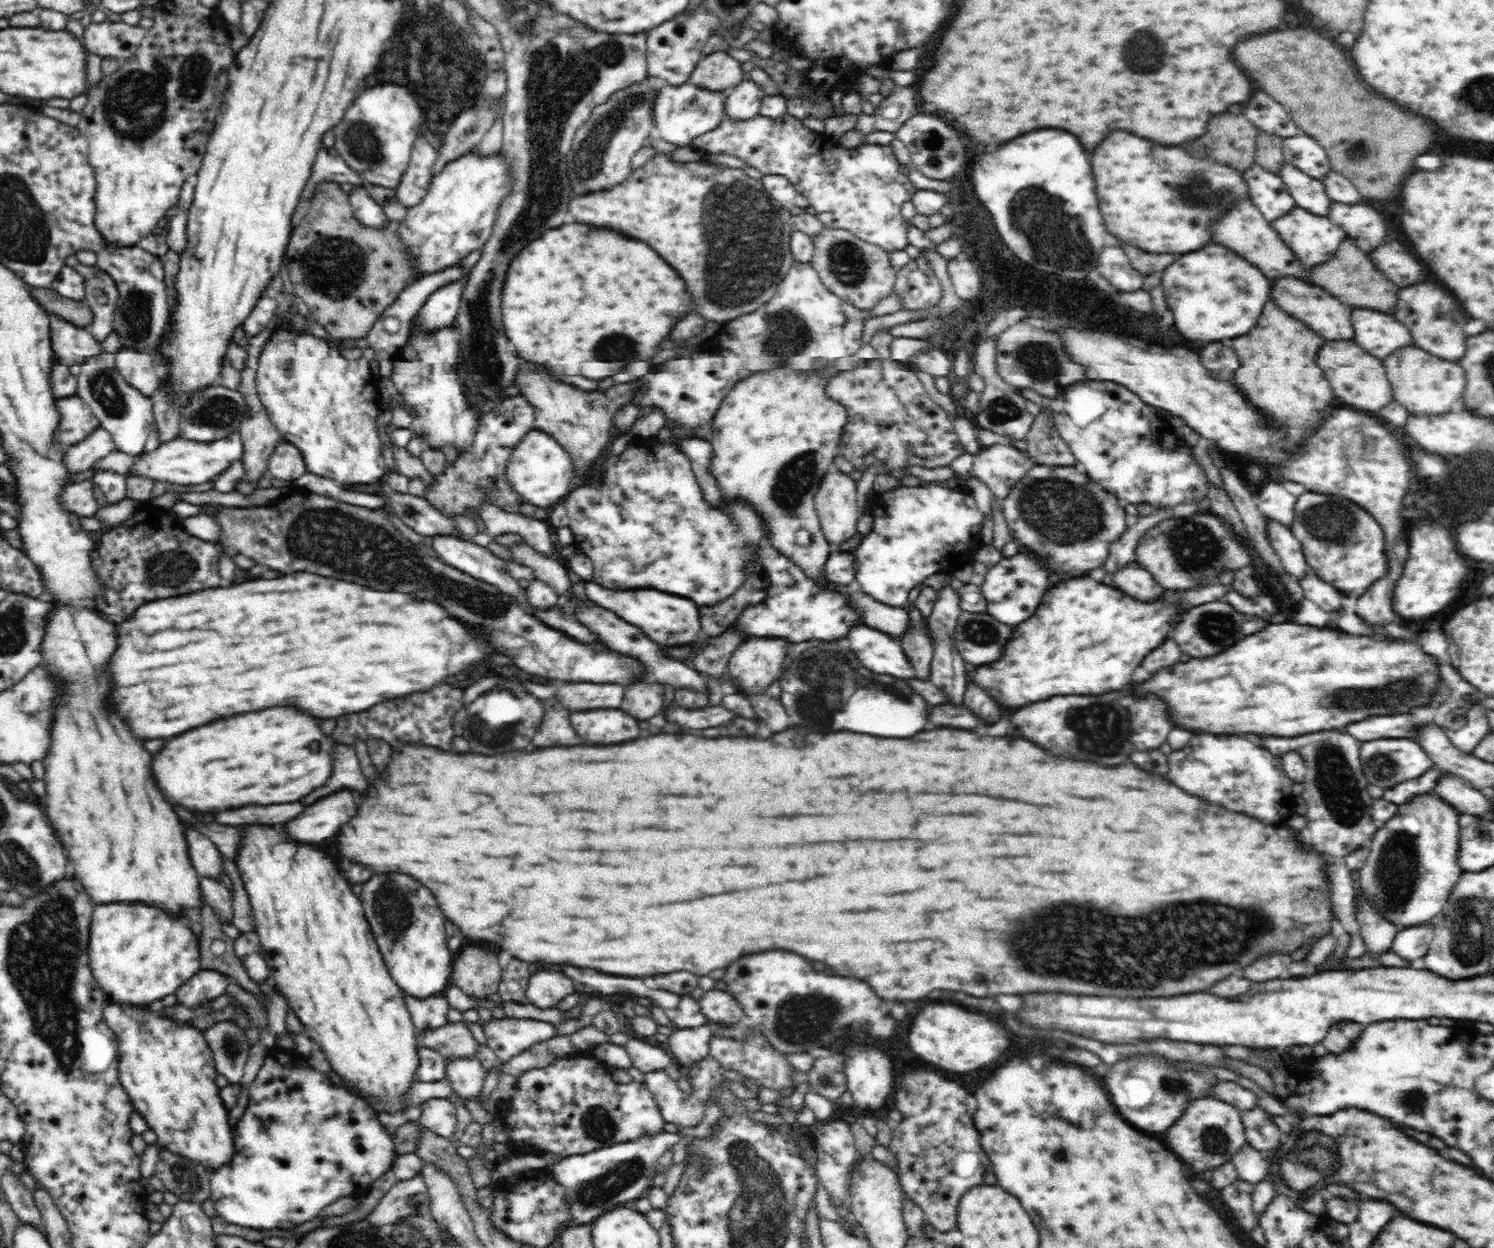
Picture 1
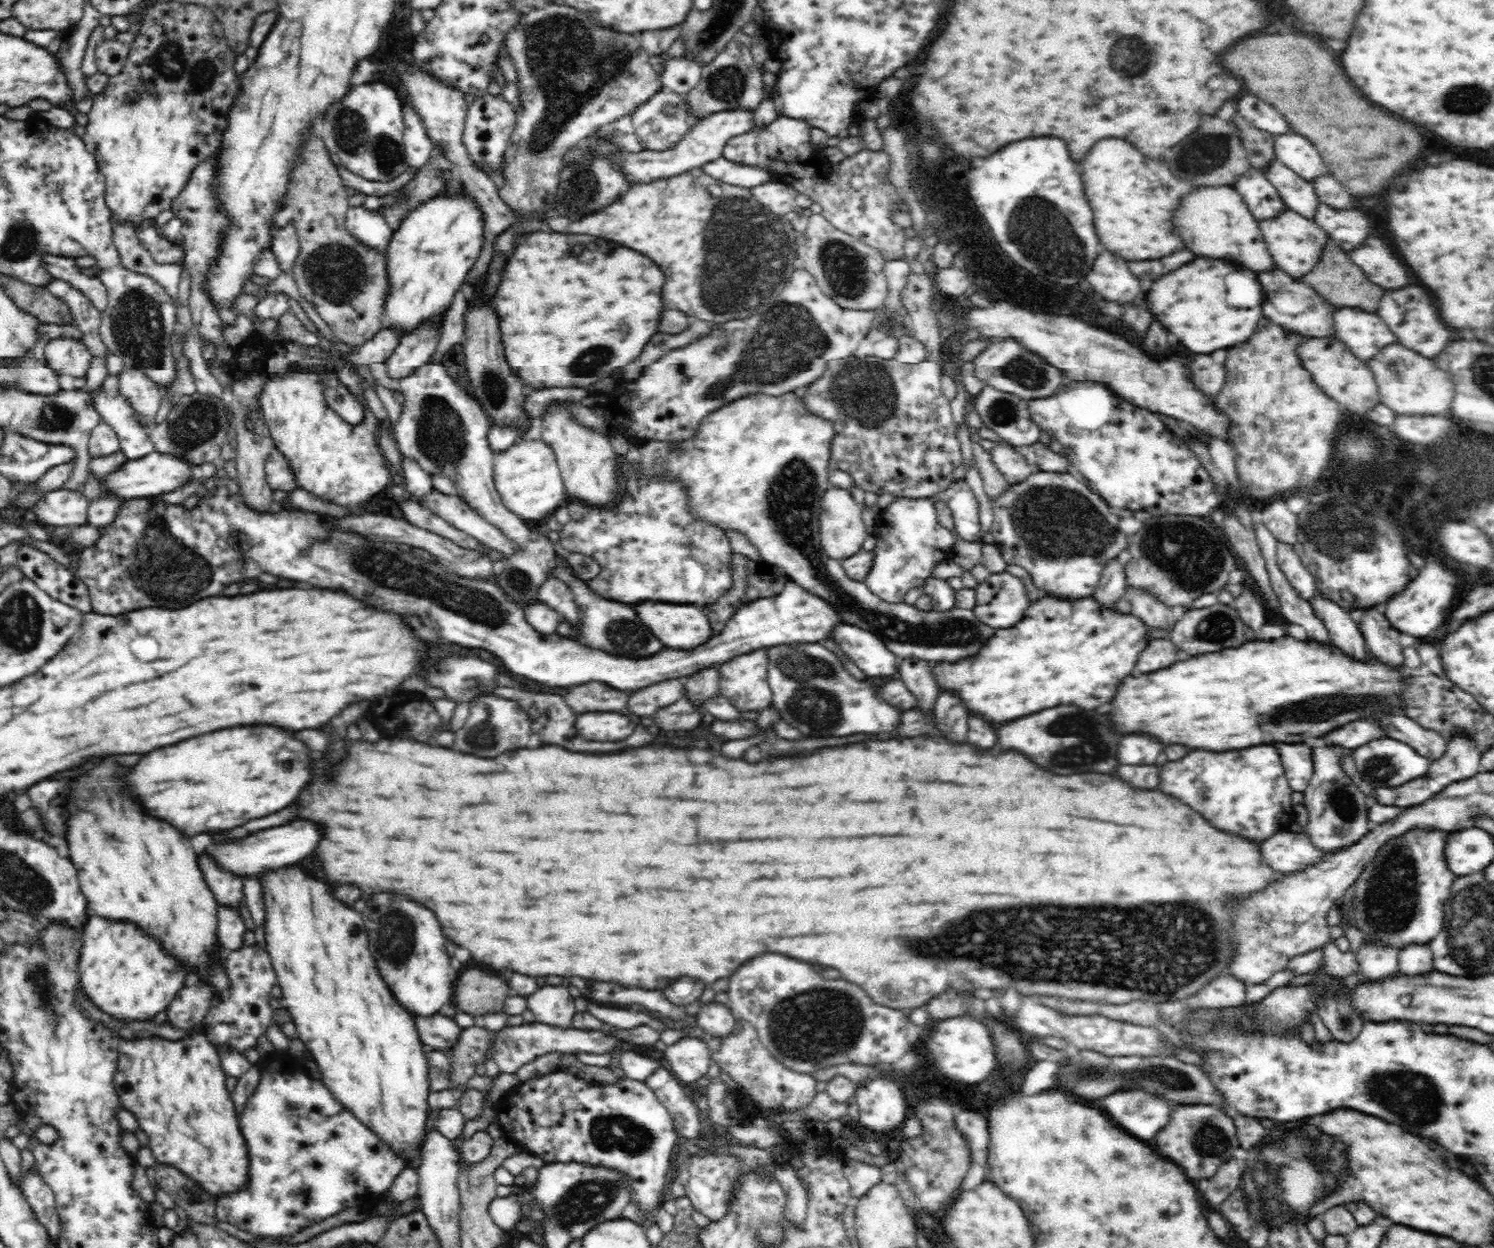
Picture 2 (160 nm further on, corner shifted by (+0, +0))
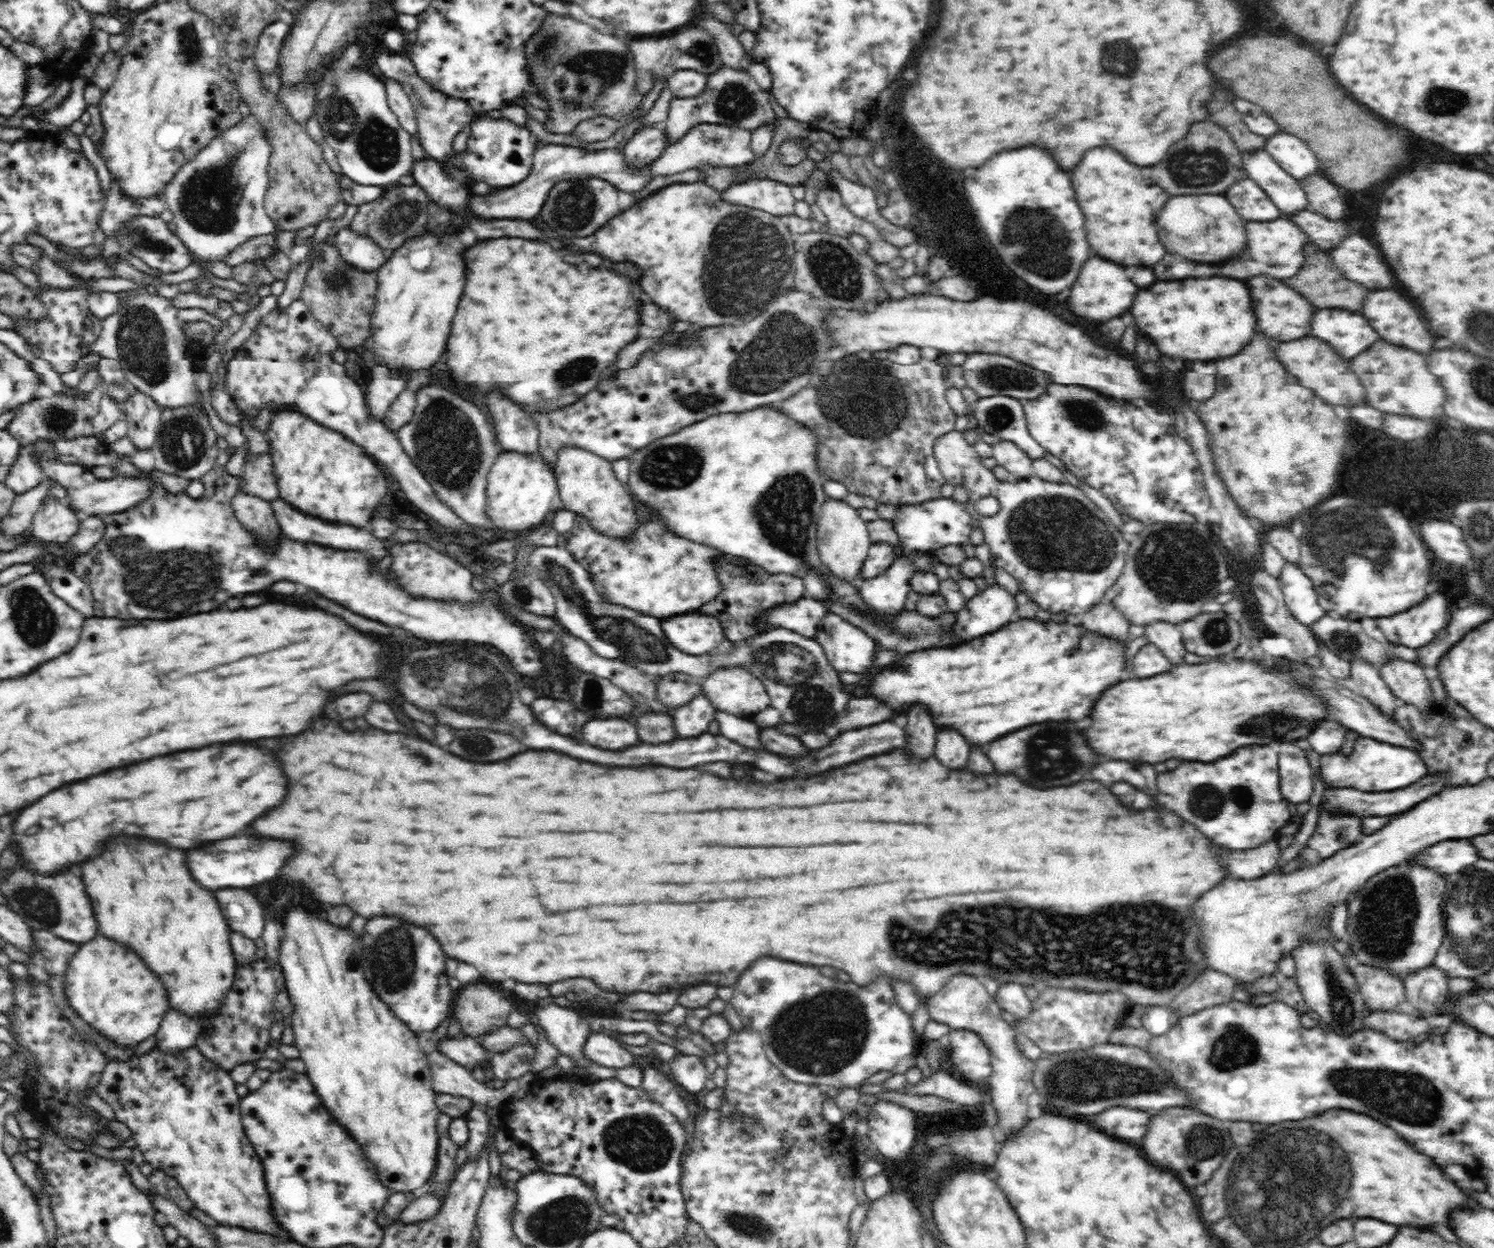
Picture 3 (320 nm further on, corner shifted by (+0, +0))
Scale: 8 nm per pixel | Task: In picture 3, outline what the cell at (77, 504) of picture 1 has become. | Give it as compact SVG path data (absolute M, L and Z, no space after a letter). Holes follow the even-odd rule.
M46 497L32 519L31 536L38 543L62 544L78 532L82 519L63 500Z

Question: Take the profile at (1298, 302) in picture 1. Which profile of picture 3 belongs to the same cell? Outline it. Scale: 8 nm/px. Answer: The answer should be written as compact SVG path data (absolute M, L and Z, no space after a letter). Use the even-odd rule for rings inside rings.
M1254 276L1248 280L1248 286L1252 288L1252 310L1256 312L1256 322L1266 336L1288 342L1310 334L1310 318L1316 308L1308 304L1300 294L1296 294L1292 288L1286 288L1280 280L1268 276Z

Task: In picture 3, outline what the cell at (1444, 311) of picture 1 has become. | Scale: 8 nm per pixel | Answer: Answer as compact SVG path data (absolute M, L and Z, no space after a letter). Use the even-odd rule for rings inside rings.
M1394 290L1370 292L1368 300L1364 300L1362 312L1364 312L1364 316L1368 316L1368 320L1372 320L1372 328L1376 328L1376 332L1380 332L1380 336L1387 343L1406 346L1416 352L1426 352L1434 344L1434 338L1430 336L1430 332L1426 328L1422 312L1408 298L1404 298L1402 294L1398 294Z

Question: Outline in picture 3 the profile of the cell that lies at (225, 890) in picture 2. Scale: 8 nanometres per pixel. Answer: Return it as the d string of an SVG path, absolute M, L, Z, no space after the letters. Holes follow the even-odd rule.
M220 889L216 890L215 897L220 902L219 906L232 932L240 933L252 941L263 937L266 920L260 902L252 896L250 890Z

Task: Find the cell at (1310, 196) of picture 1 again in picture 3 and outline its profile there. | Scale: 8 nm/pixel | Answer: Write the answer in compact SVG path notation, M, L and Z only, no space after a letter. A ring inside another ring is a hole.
M1264 150L1244 152L1241 157L1246 177L1255 180L1284 215L1296 215L1308 207L1299 180L1284 171Z

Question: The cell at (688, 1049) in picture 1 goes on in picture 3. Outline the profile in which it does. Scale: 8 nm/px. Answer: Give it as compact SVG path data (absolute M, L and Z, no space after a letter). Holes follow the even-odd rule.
M677 1054L670 1062L670 1077L688 1093L696 1095L704 1092L708 1072L698 1056Z

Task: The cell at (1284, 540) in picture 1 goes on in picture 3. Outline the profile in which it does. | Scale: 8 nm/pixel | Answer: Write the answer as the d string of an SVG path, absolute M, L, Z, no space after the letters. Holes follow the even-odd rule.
M1284 565L1282 574L1279 574L1279 585L1286 607L1301 624L1308 627L1326 615L1325 610L1319 606L1311 578L1298 565Z

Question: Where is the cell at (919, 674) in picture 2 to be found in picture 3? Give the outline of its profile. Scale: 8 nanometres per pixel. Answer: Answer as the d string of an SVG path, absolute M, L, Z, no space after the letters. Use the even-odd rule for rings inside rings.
M916 706L908 712L908 724L906 724L906 746L920 756L920 760L926 760L934 754L936 746L936 728L932 724L930 712L924 706Z

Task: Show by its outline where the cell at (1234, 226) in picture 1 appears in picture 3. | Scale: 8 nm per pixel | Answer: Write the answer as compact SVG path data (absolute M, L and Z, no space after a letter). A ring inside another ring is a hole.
M1223 194L1172 196L1156 220L1156 224L1160 224L1160 240L1164 240L1166 252L1208 264L1226 262L1242 254L1247 238L1244 222L1235 205Z

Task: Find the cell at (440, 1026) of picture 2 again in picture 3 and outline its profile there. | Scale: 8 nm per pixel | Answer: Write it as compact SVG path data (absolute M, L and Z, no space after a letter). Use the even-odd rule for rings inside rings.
M459 1035L458 1038L451 1040L444 1037L436 1050L443 1052L471 1073L477 1069L482 1069L484 1072L491 1070L491 1052L486 1050L478 1039L466 1035Z

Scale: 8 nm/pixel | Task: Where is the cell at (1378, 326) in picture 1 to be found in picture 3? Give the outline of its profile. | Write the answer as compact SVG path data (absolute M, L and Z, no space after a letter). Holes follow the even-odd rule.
M1338 308L1318 310L1310 334L1332 344L1331 348L1345 360L1362 354L1380 340L1378 332L1370 328L1364 316Z

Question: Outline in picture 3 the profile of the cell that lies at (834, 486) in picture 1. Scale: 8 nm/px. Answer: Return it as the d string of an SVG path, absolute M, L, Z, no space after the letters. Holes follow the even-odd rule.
M827 499L820 512L816 540L820 560L832 575L861 585L861 568L873 543L868 536L870 534L866 529L866 521L858 516L857 510L850 508L846 502Z

